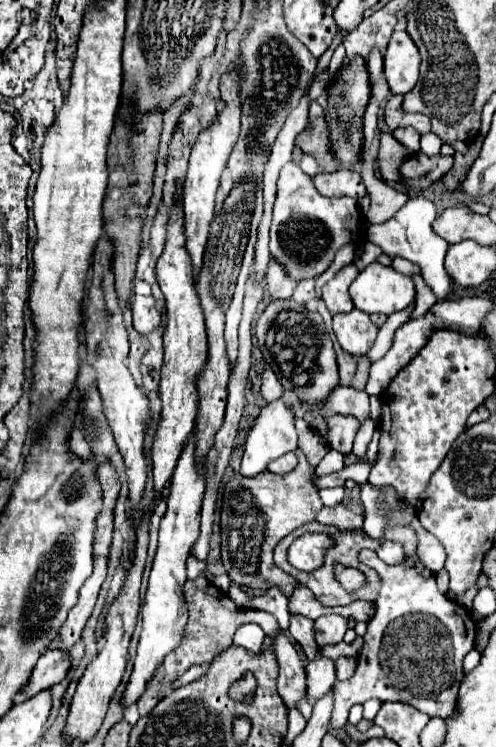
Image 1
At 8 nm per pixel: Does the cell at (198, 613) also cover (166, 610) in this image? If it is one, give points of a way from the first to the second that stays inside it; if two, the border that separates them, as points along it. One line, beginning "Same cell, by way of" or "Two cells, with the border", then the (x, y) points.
Two cells, with the border (159, 664), (163, 662), (163, 658), (171, 650), (178, 646), (180, 639), (183, 637), (184, 627), (187, 625), (188, 620), (184, 585), (188, 580)

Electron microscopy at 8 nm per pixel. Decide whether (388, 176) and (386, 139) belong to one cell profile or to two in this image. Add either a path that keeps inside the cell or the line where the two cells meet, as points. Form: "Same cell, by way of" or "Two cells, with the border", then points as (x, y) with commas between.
Same cell, by way of (388, 158)

